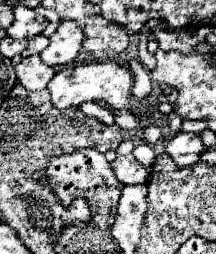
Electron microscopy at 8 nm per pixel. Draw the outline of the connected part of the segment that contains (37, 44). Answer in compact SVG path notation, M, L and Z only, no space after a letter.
M39 35L37 39L31 39L31 41L29 41L27 49L25 49L21 55L23 55L23 57L29 57L29 55L33 55L33 53L41 53L47 45L49 45L49 39L43 37L43 35Z

